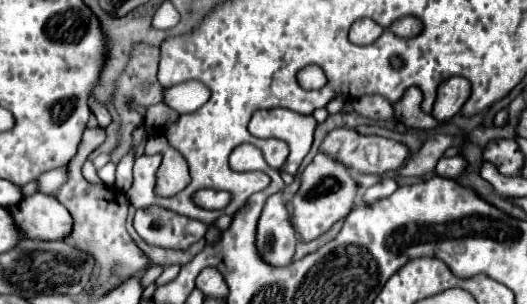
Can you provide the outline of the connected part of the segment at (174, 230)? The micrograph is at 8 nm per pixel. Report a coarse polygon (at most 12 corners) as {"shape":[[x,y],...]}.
{"shape":[[158,207],[138,209],[134,229],[146,243],[188,249],[202,221]]}

